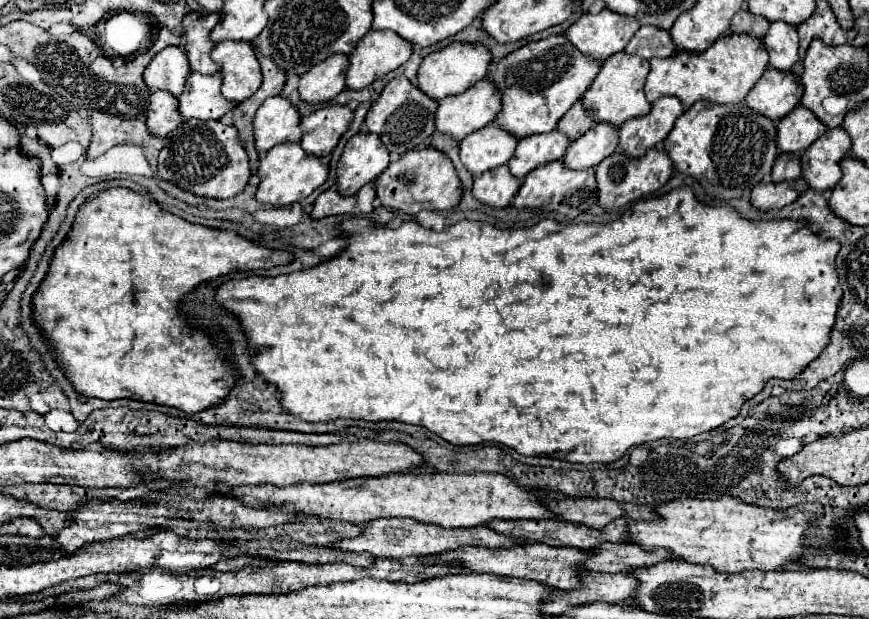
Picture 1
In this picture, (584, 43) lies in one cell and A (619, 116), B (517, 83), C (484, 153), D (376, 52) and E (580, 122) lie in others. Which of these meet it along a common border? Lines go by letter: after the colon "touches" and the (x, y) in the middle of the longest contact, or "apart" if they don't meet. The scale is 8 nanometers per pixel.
A: touches (612, 54)
B: touches (580, 50)
C: apart
D: apart
E: apart

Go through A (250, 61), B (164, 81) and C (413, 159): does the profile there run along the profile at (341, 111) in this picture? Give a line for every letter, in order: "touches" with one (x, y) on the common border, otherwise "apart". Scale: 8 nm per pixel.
A: apart
B: apart
C: apart

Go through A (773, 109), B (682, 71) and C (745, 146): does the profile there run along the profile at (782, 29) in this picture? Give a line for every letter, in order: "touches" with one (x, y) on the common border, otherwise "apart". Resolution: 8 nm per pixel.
A: touches (778, 69)
B: touches (766, 50)
C: apart

